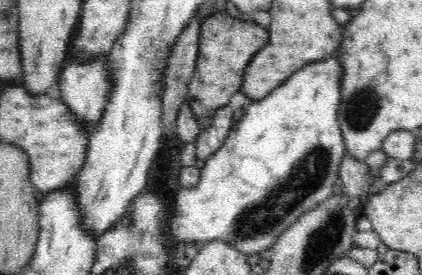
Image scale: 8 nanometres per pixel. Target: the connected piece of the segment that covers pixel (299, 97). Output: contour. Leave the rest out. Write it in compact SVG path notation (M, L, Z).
M339 49L333 55L320 59L318 62L308 63L295 71L290 78L287 78L279 87L270 92L267 97L259 101L254 101L247 107L244 114L237 120L235 127L231 128L225 143L211 157L205 160L204 166L200 169L199 183L195 187L181 187L176 193L175 201L171 202L169 209L173 210L173 217L168 220L168 232L171 232L171 239L177 239L179 242L193 242L199 246L213 239L223 239L236 250L248 255L250 253L259 253L263 250L271 249L271 246L277 241L277 238L301 217L301 214L315 209L319 203L323 203L335 187L335 181L339 177L339 167L341 159L346 155L343 134L338 122L339 107L341 98L341 79L343 79L343 66L339 58Z

